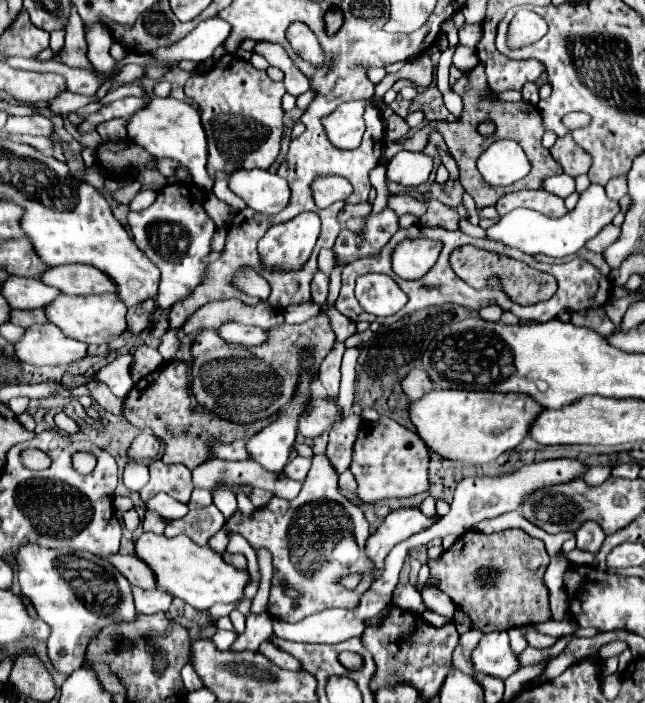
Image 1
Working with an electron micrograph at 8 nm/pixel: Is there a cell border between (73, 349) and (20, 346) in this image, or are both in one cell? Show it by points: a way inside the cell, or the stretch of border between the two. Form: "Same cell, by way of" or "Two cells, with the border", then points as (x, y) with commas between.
Same cell, by way of (47, 343)

